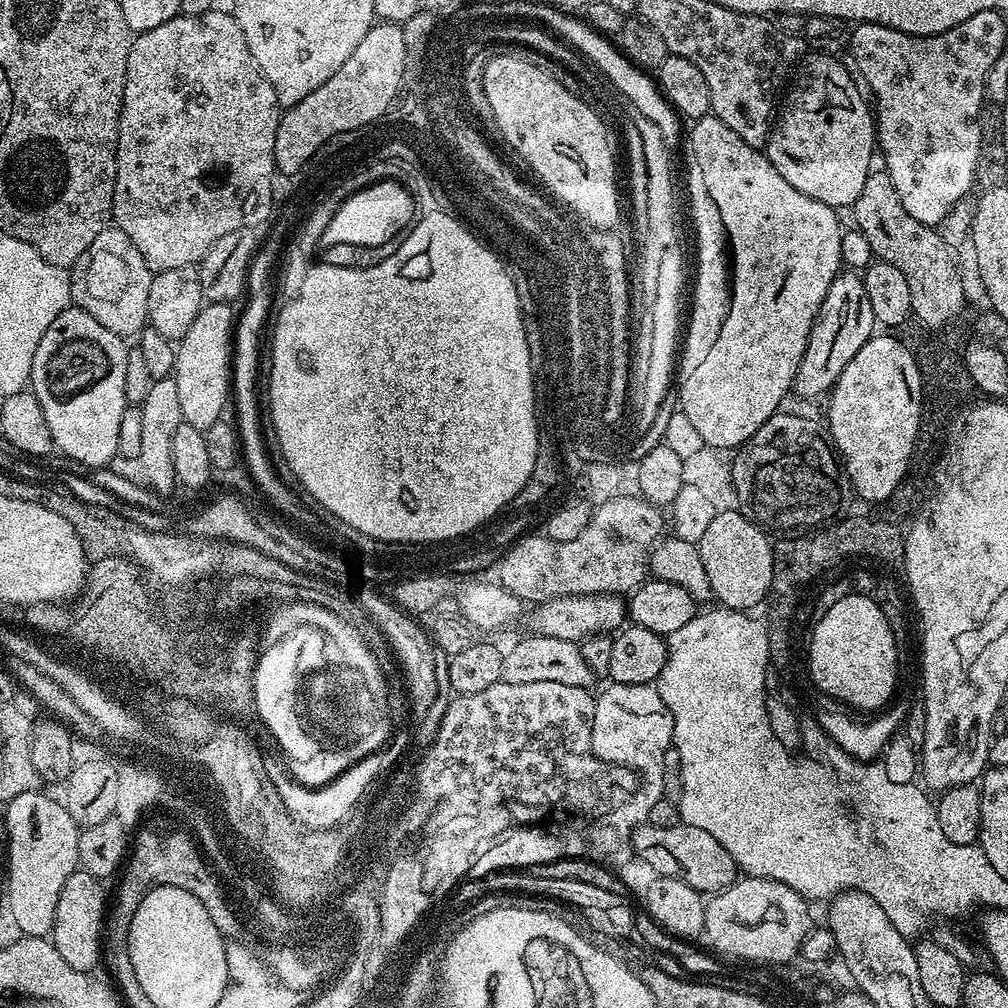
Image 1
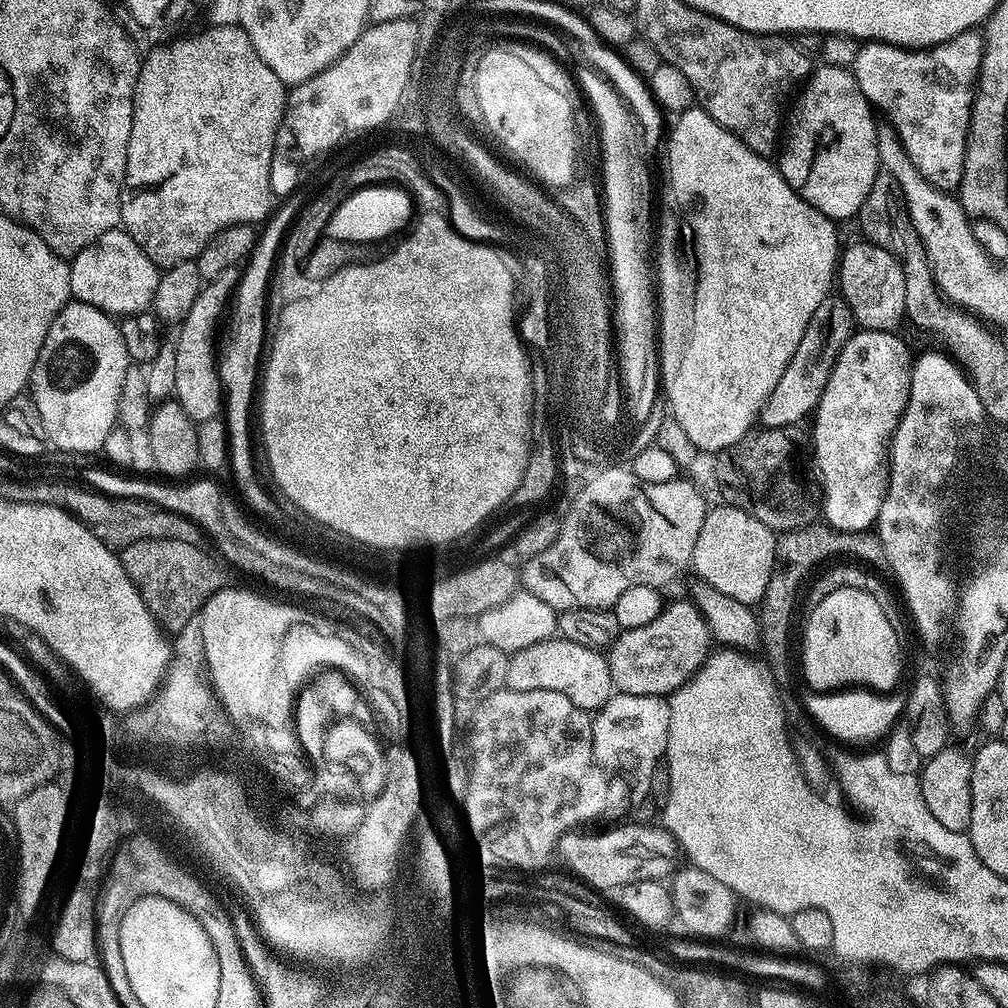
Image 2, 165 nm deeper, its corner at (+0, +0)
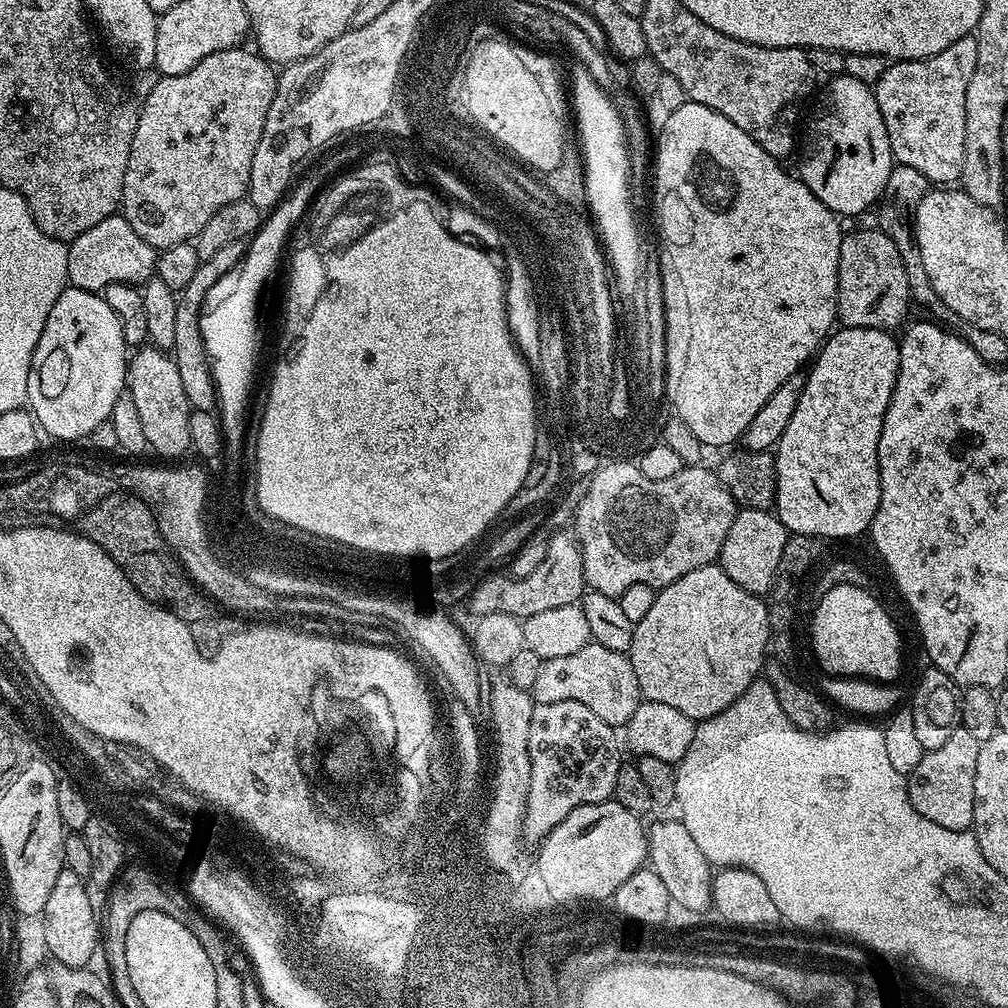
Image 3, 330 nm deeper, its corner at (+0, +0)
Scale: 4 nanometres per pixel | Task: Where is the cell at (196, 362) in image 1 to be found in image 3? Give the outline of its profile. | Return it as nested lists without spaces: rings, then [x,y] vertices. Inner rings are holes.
[[[239,240],[232,242],[223,250],[218,250],[214,258],[203,261],[194,274],[194,279],[190,286],[186,286],[184,291],[179,293],[176,298],[176,318],[177,327],[174,334],[174,346],[170,350],[170,355],[178,366],[178,375],[182,377],[182,390],[186,390],[188,403],[197,412],[215,413],[218,408],[218,397],[216,395],[216,379],[212,376],[212,362],[206,350],[204,335],[200,329],[202,317],[206,312],[206,305],[209,303],[208,295],[212,292],[212,287],[227,274],[228,271],[235,269],[240,261],[244,259],[246,251],[245,241]]]

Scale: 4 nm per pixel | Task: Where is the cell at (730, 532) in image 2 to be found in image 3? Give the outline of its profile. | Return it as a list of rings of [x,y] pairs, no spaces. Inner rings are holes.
[[[740,508],[720,547],[718,567],[744,592],[764,594],[772,587],[789,533],[771,511]]]

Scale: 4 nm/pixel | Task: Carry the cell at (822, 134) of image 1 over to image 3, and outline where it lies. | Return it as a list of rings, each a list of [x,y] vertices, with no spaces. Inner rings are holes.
[[[843,74],[831,77],[827,84],[828,89],[820,100],[820,117],[812,124],[812,137],[804,148],[798,176],[831,212],[841,217],[856,216],[871,204],[873,207],[884,195],[886,178],[890,178],[894,167],[892,147],[886,134],[886,122],[882,122],[882,110],[878,110],[875,91],[869,84]]]

